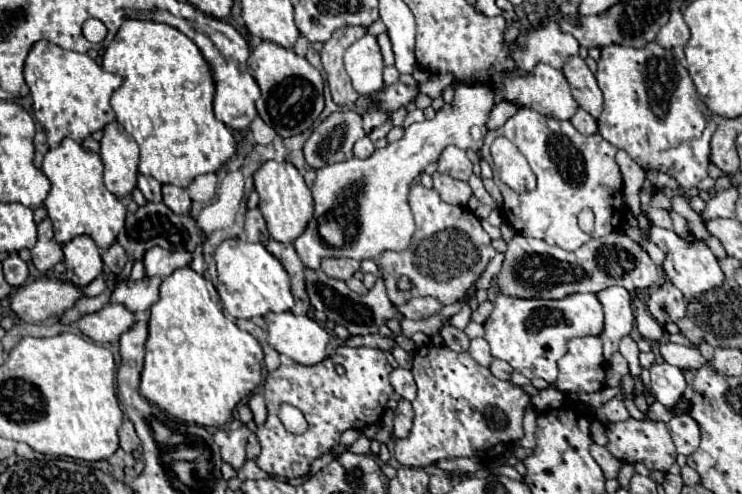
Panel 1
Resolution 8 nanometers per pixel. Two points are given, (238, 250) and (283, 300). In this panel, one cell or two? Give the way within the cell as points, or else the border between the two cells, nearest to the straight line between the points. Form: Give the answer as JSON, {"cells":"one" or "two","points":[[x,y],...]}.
{"cells":"one","points":[[254,276]]}

